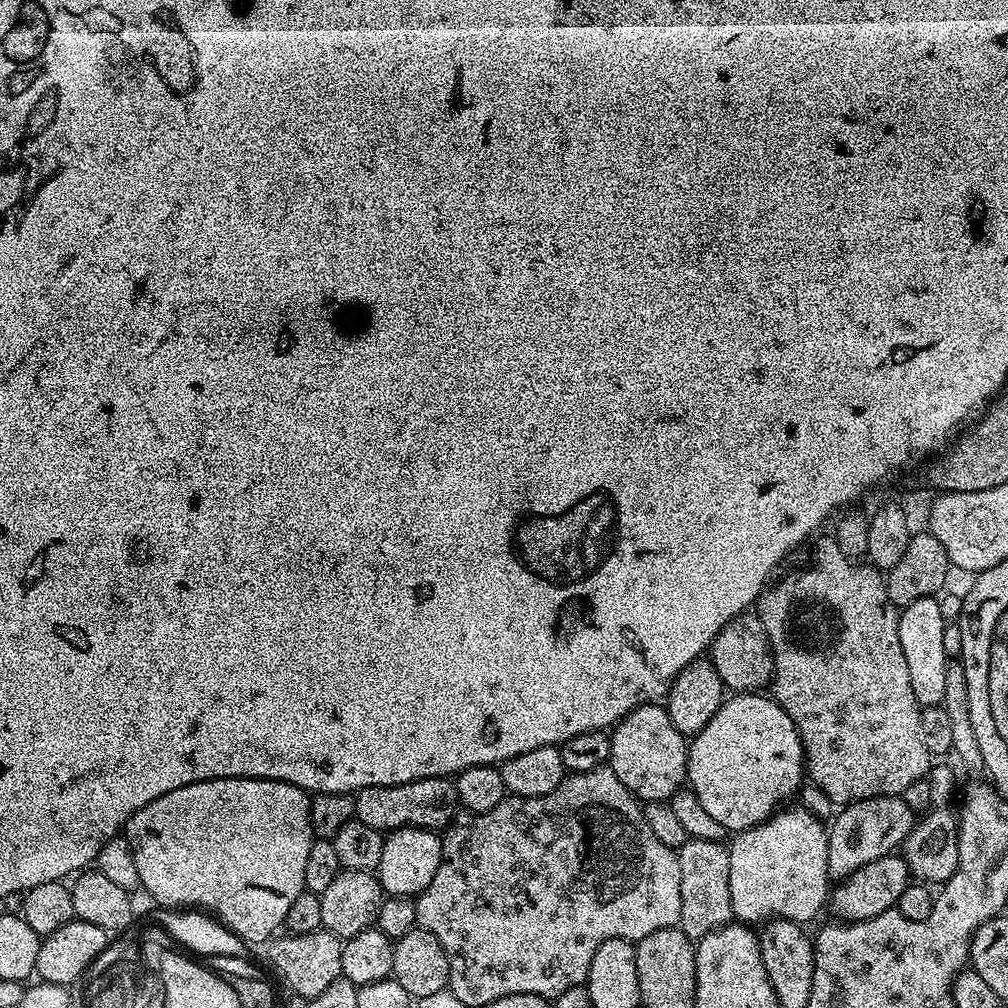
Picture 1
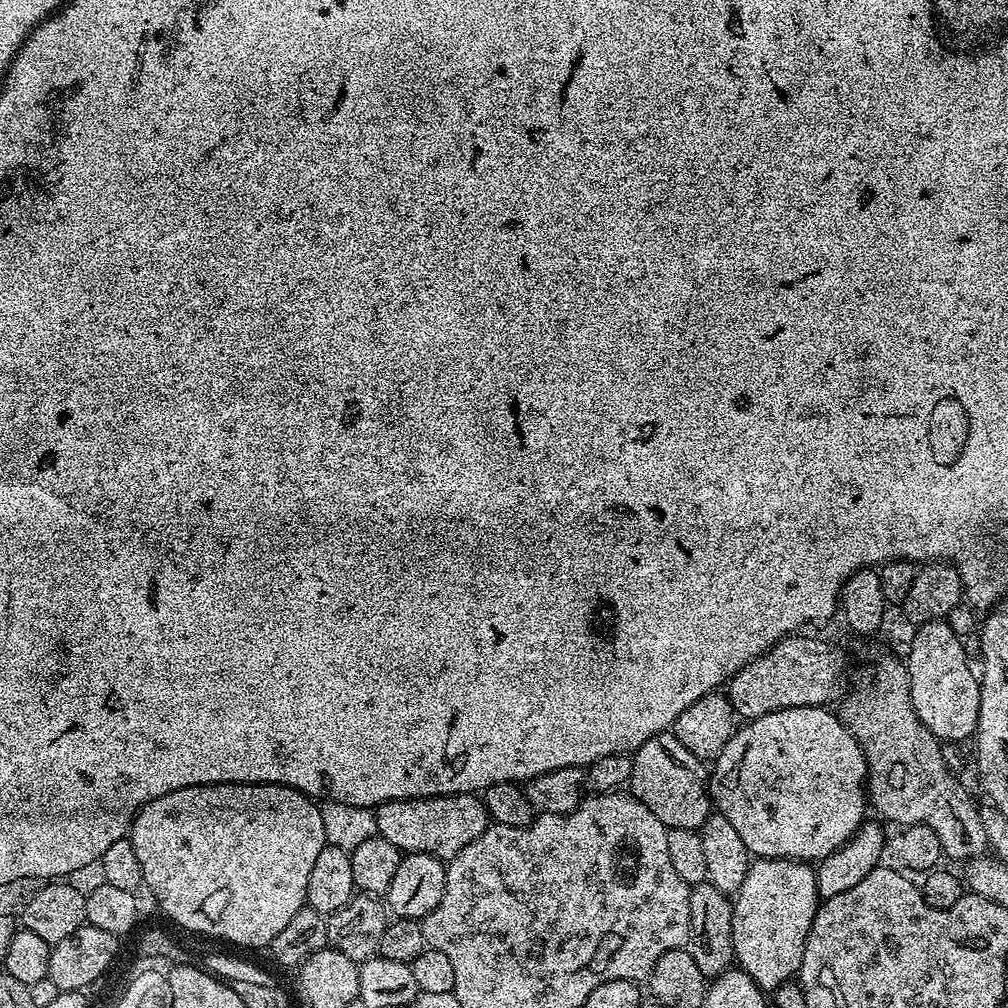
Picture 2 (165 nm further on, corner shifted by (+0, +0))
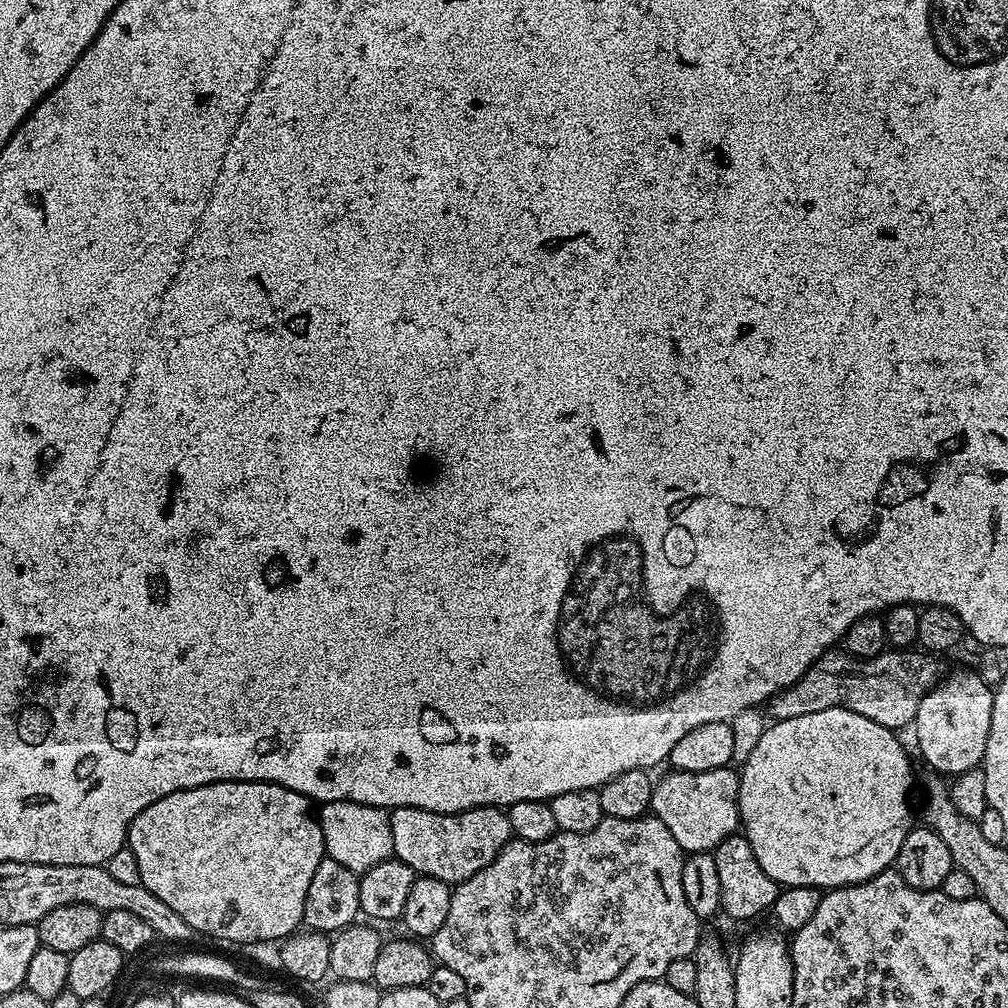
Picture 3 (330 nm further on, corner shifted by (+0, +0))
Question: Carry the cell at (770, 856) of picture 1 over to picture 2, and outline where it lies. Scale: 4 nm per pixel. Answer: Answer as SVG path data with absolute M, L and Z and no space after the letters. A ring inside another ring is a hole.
M756 858L749 863L740 889L734 893L733 950L735 963L761 990L777 988L791 981L800 971L800 959L808 941L808 931L816 917L818 897L816 894L816 869L802 860L765 860Z

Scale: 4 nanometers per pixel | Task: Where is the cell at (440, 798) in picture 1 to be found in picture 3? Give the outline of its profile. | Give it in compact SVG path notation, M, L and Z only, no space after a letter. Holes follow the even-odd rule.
M393 808L390 834L394 838L392 854L395 859L406 862L417 877L438 878L449 886L474 878L474 874L490 866L513 839L508 813L503 808L471 808L453 816L421 808Z

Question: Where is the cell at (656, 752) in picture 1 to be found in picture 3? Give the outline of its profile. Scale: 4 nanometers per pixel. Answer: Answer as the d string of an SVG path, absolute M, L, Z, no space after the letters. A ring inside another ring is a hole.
M732 766L705 772L668 770L661 780L655 781L650 812L674 834L674 842L678 842L685 853L711 853L740 828L739 785L740 773Z

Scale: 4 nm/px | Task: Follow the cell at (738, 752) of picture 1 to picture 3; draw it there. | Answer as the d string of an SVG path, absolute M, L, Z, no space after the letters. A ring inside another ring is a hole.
M841 708L818 710L818 714L802 714L802 718L786 718L769 725L769 728L757 738L756 745L749 750L748 757L744 760L744 768L739 769L740 828L743 836L750 842L750 850L754 850L754 858L758 858L758 866L762 866L762 870L770 874L772 881L784 888L806 886L821 890L861 884L889 871L895 865L898 850L902 850L902 838L906 838L910 827L908 795L912 792L912 764L908 761L907 750L900 745L900 740L896 737L899 735L886 726L878 726L878 722L870 722L870 718L862 718L862 714L854 714L854 710Z

